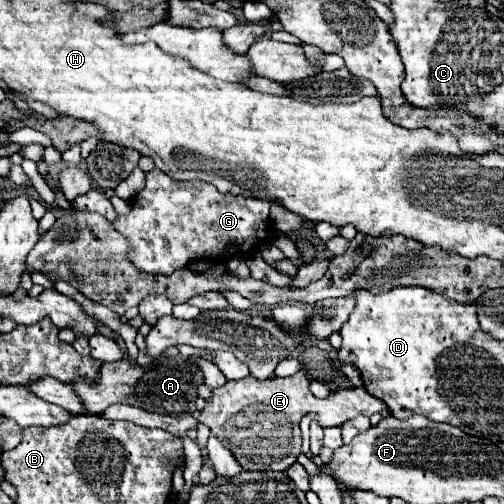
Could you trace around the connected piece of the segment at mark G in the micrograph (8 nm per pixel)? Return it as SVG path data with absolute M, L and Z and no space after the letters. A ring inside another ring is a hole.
M153 169L145 173L147 183L145 187L135 195L131 213L119 215L115 221L111 221L113 229L117 229L121 235L125 235L129 243L129 261L139 269L147 273L161 273L169 275L177 269L185 269L191 261L199 259L209 259L213 263L219 261L229 261L233 255L247 255L247 253L223 253L229 245L235 245L243 251L249 251L259 239L265 239L269 235L269 201L261 199L249 199L241 195L229 195L229 193L219 193L213 185L209 183L175 183L169 175L165 175L159 169Z

